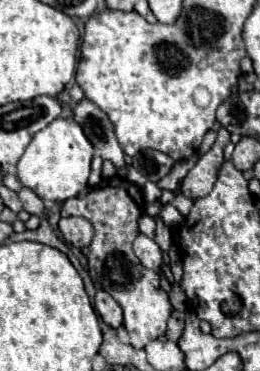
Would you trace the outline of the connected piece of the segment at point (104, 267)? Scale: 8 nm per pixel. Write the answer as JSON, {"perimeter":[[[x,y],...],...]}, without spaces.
{"perimeter":[[[119,175],[103,179],[85,197],[67,199],[61,209],[61,215],[71,213],[91,221],[95,237],[89,245],[89,275],[95,289],[107,291],[121,305],[125,315],[125,329],[135,349],[143,349],[149,341],[165,335],[167,319],[173,313],[169,297],[159,285],[159,273],[145,269],[133,253],[133,239],[139,235],[137,221],[143,215],[143,209],[145,199],[141,189]]]}

